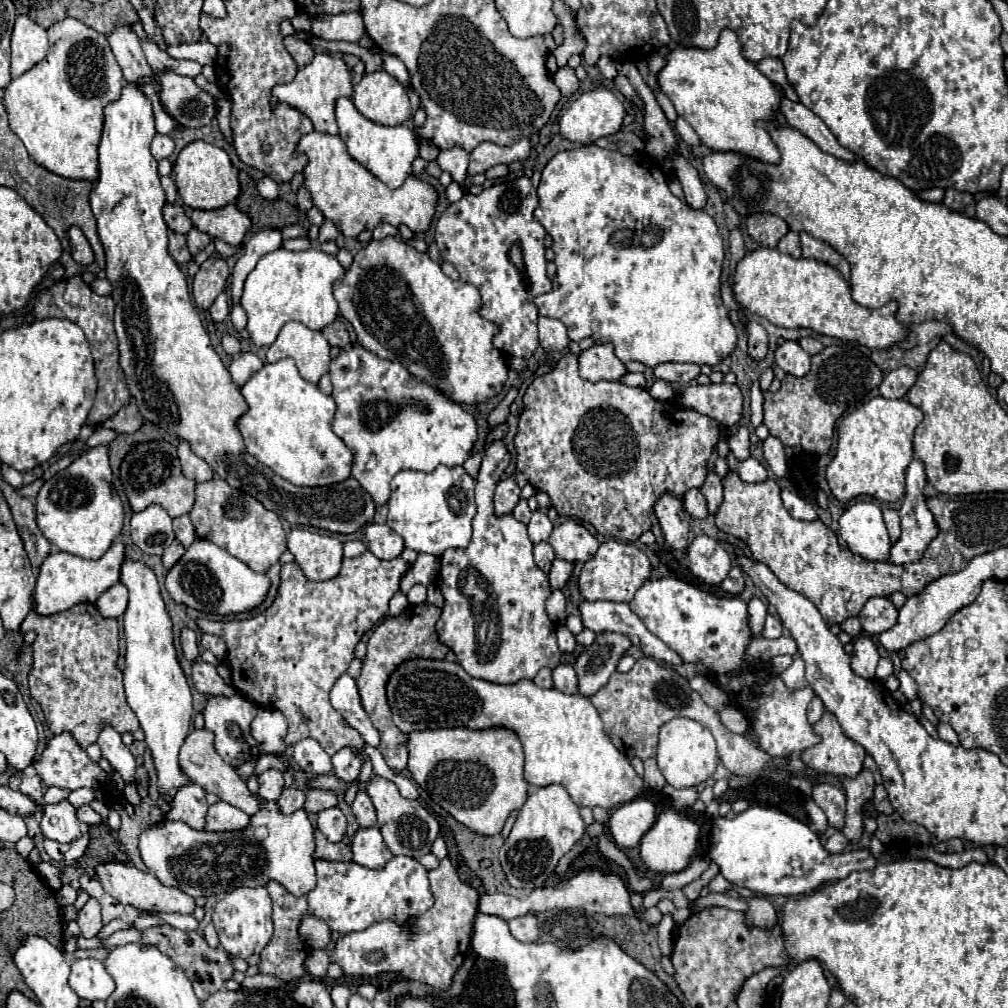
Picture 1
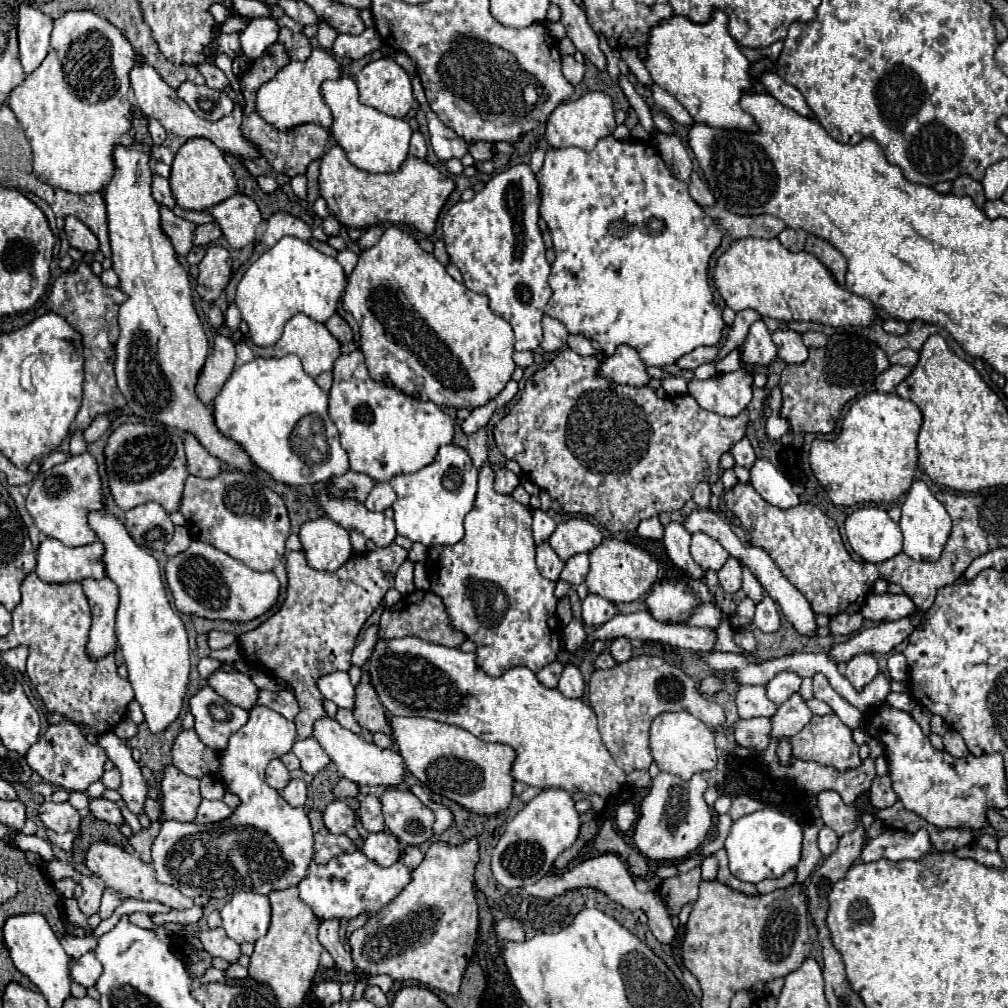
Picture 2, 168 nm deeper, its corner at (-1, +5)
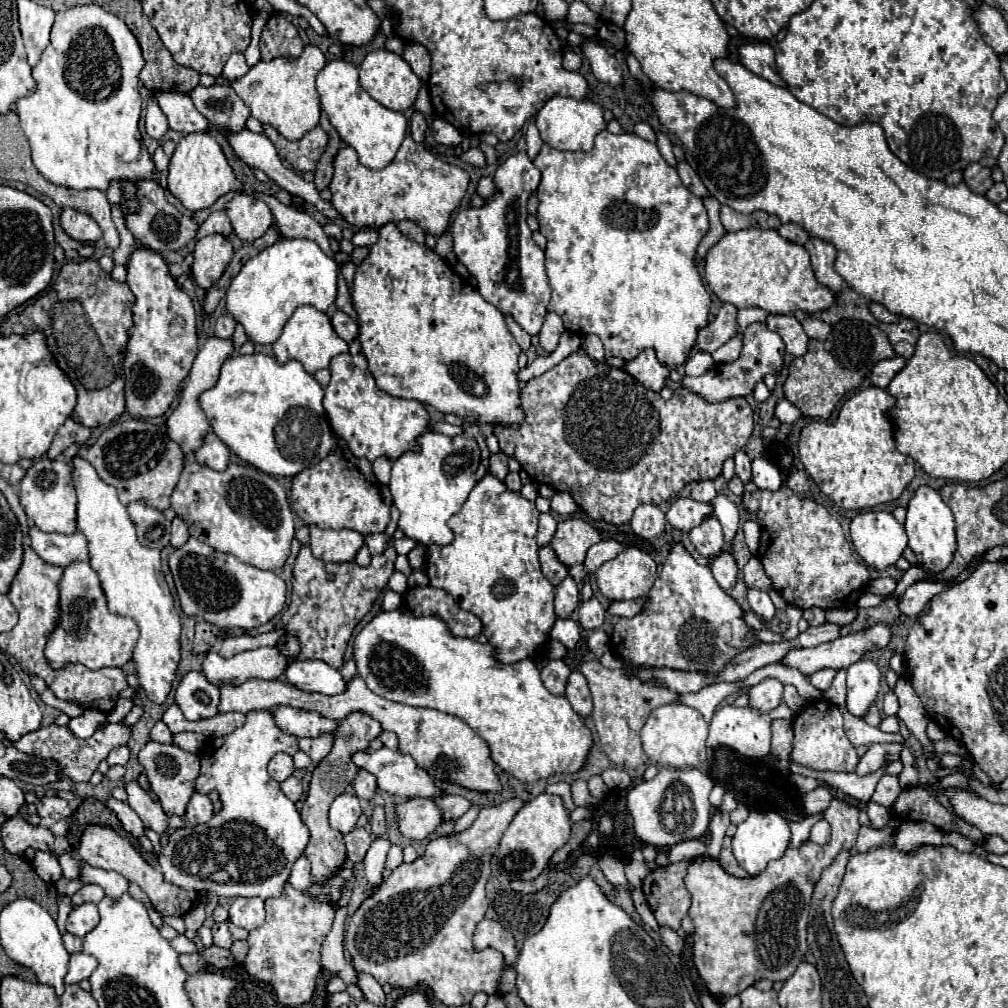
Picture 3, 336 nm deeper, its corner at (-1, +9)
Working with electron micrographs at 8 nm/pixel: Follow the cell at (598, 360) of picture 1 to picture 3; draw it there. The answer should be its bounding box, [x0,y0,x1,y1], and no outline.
[622,349,668,391]

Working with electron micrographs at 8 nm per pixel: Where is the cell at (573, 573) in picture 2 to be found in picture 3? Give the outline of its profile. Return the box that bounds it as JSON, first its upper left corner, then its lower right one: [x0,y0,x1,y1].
[584,539,622,575]

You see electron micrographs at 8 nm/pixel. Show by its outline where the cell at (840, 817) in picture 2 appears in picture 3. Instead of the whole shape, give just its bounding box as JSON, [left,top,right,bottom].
[686,799,860,997]

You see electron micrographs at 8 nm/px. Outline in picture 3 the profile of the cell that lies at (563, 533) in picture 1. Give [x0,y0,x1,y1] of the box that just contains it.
[550,517,600,567]

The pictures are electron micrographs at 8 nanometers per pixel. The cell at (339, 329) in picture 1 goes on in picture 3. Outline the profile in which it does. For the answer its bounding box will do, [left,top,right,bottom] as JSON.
[330,309,358,343]

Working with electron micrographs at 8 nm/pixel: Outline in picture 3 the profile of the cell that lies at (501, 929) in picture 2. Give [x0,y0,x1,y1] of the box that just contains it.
[474,919,518,967]

